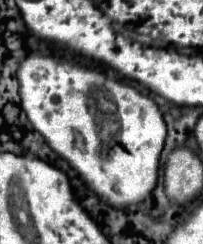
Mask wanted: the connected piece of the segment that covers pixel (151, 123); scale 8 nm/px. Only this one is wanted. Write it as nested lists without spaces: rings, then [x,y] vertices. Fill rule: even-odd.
[[[30,52],[20,62],[16,76],[20,82],[20,106],[28,114],[30,124],[46,138],[56,154],[68,160],[68,164],[82,176],[92,192],[114,208],[132,206],[150,196],[158,180],[158,162],[166,138],[164,118],[152,98],[122,80],[112,80],[112,76],[106,76],[98,68],[82,66],[42,52]],[[118,142],[128,154],[126,158],[118,158]]]

